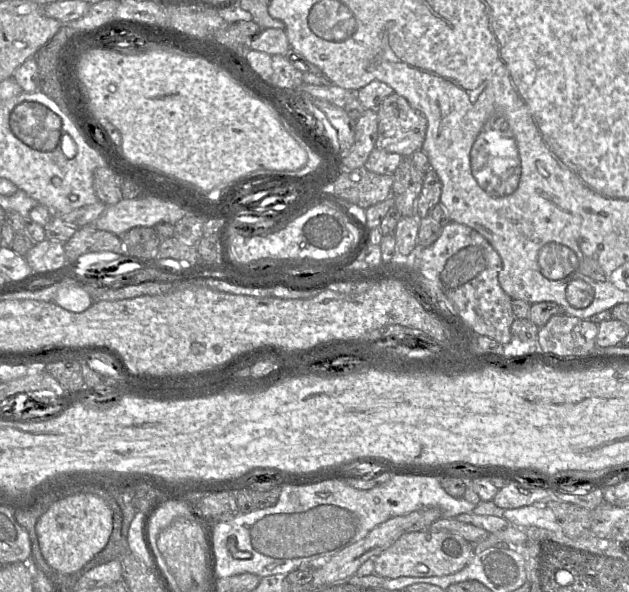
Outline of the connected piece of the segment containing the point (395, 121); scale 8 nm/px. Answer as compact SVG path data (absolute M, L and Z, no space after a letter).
M393 93L377 109L378 128L375 147L411 157L421 150L426 136L426 118L402 96Z

